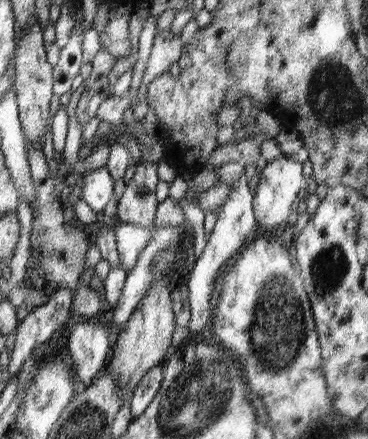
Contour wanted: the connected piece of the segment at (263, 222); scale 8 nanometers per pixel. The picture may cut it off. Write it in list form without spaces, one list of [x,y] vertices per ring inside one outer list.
[[[278,156],[266,164],[260,173],[260,182],[253,195],[254,215],[259,227],[268,230],[269,228],[282,225],[290,213],[292,213],[292,203],[298,201],[298,193],[304,189],[304,175],[302,175],[302,165],[293,156]]]

